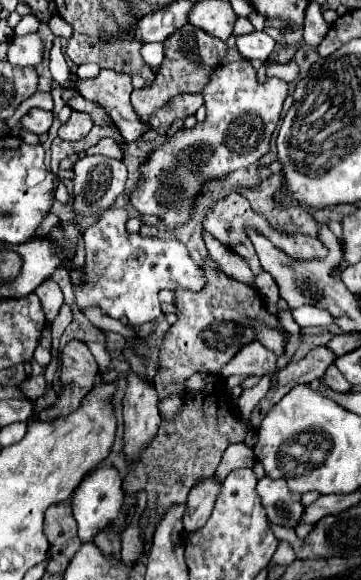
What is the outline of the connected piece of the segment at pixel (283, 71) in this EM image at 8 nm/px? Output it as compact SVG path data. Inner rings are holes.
M292 59L286 65L272 64L266 68L266 74L270 77L280 77L284 81L296 81L298 79L298 63Z

